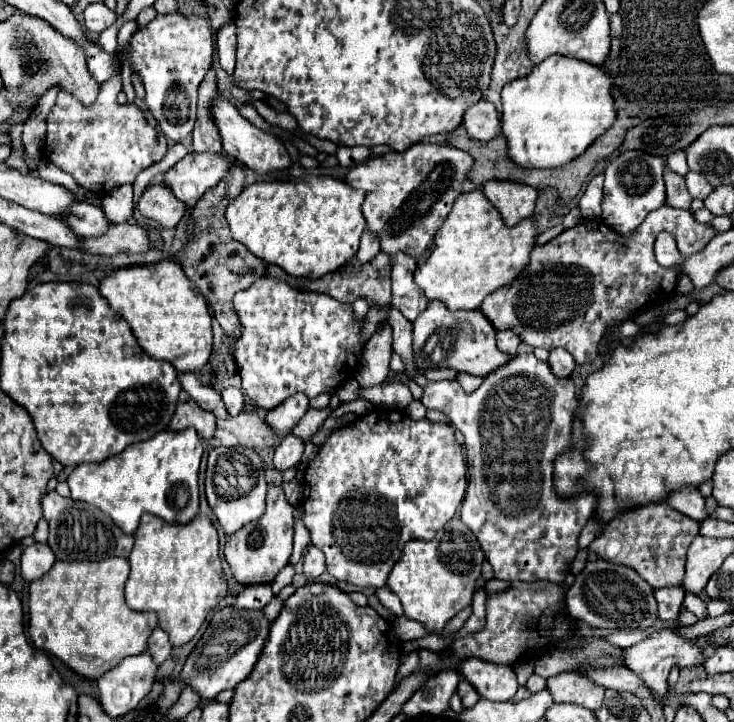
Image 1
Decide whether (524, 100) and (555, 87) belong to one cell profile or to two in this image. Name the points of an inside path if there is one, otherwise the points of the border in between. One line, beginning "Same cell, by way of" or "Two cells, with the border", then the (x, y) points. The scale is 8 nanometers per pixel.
Same cell, by way of (539, 100)

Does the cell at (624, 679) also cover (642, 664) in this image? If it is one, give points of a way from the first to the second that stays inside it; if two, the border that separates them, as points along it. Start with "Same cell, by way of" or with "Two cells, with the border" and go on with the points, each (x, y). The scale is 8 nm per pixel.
Two cells, with the border (626, 667), (629, 670), (636, 672), (645, 681), (645, 684), (649, 686), (649, 688), (653, 690), (654, 693), (657, 693), (661, 697), (661, 699)

